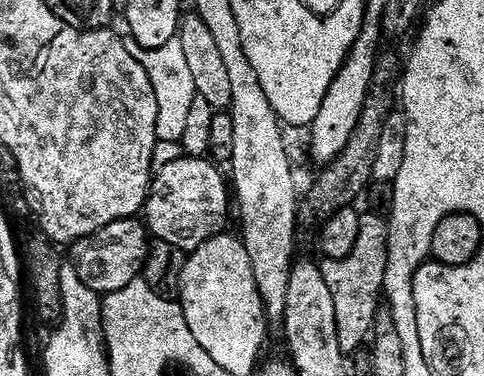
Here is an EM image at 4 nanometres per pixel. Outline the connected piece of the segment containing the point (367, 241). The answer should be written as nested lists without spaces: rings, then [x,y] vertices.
[[[364,213],[360,219],[358,243],[346,259],[319,262],[322,279],[334,295],[334,315],[338,323],[338,347],[346,355],[353,355],[373,336],[376,328],[376,312],[382,307],[384,297],[384,280],[388,266],[388,222],[376,213]]]

